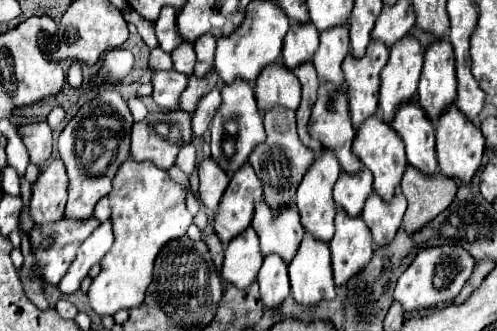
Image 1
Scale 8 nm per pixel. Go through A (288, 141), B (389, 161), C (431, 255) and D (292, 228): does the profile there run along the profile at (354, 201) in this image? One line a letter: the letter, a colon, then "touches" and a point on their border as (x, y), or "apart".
A: apart
B: touches (371, 176)
C: apart
D: apart

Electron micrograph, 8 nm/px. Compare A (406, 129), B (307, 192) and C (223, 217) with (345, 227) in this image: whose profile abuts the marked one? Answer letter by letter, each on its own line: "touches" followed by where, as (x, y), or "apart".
A: apart
B: touches (334, 226)
C: apart

